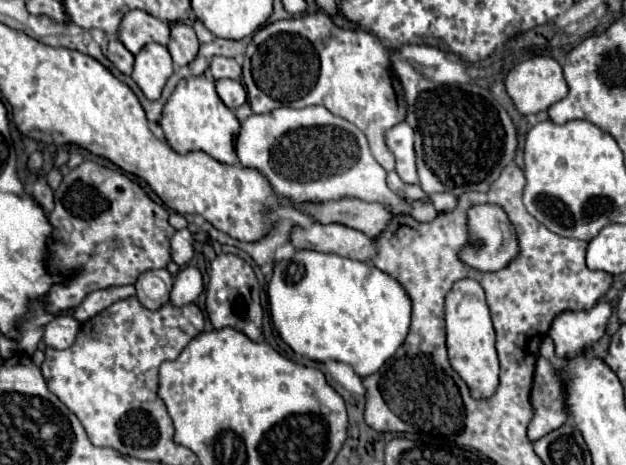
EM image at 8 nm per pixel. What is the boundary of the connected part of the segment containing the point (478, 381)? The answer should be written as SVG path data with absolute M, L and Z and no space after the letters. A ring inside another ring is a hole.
M465 278L457 280L445 298L445 322L447 322L447 348L449 360L459 376L469 384L471 396L477 400L491 398L499 388L499 356L495 348L495 328L491 322L485 290L479 282Z

